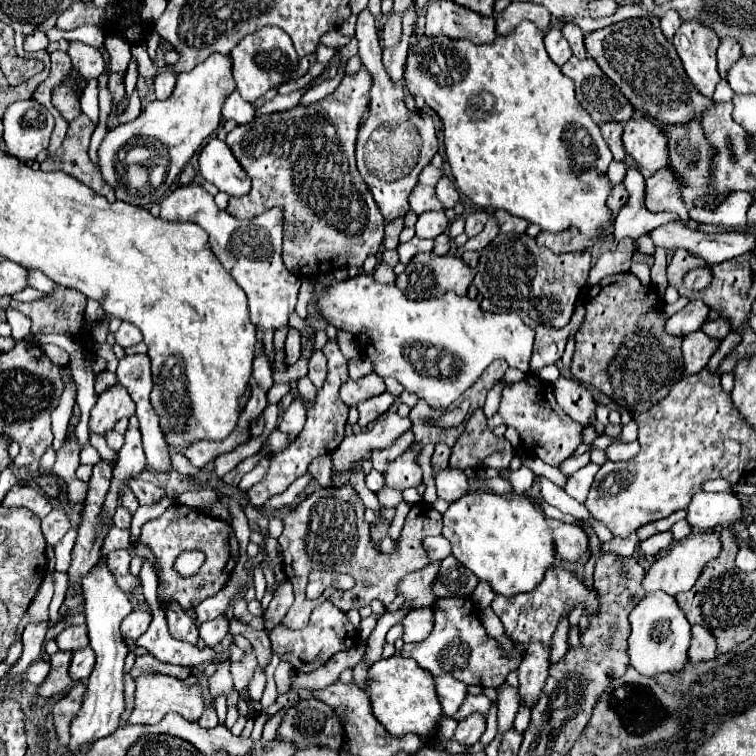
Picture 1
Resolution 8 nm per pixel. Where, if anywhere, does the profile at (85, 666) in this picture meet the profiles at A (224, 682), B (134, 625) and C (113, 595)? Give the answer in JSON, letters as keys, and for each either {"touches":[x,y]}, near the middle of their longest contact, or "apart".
{"A":"apart","B":"apart","C":{"touches":[94,662]}}

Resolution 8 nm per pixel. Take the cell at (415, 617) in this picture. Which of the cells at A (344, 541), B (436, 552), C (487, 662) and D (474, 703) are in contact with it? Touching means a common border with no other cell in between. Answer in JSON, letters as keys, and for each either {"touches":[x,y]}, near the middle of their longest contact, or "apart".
{"A":"apart","B":"apart","C":{"touches":[429,633]},"D":"apart"}

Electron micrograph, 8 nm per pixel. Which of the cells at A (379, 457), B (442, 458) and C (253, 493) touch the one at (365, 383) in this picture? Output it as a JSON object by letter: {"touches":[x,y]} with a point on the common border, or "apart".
{"A":"apart","B":"apart","C":{"touches":[340,396]}}

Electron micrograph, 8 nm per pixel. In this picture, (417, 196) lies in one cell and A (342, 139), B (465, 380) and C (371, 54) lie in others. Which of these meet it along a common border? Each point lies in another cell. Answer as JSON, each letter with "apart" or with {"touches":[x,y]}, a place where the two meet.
{"A":"apart","B":"apart","C":{"touches":[408,197]}}

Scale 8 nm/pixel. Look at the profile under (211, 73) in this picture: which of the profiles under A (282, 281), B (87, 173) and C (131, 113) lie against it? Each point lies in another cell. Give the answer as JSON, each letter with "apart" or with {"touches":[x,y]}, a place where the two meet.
{"A":{"touches":[165,195]},"B":{"touches":[104,180]},"C":{"touches":[126,122]}}

